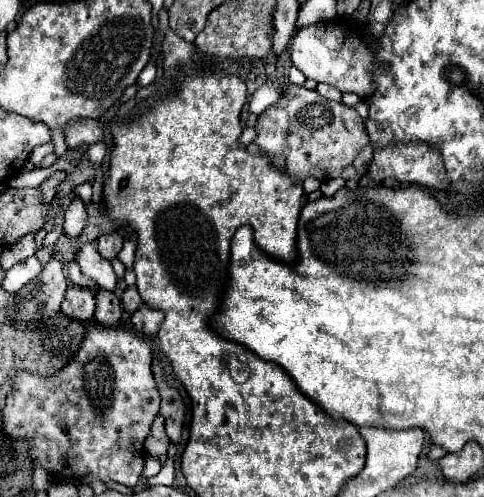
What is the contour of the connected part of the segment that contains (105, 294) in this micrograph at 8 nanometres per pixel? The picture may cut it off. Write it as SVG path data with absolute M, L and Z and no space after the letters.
M98 291L96 293L96 323L106 327L116 327L122 317L122 305L110 291Z

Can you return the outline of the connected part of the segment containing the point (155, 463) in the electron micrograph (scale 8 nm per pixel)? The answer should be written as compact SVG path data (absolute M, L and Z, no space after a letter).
M148 455L148 457L146 457L146 461L144 461L142 479L150 479L150 477L158 475L158 473L160 473L160 467L162 467L160 459L158 459L158 457L152 457L152 455Z

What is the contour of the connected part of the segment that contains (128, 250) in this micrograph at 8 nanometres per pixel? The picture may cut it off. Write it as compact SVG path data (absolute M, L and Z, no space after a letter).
M134 239L124 241L124 247L122 247L120 255L118 255L118 259L126 265L126 269L132 269L132 267L134 267L134 247L136 247Z

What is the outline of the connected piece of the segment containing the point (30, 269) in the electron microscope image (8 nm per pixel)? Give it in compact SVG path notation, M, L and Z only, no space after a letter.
M28 257L28 259L16 263L12 269L6 271L4 281L2 281L2 289L8 293L16 293L20 287L30 283L32 279L38 279L40 271L42 271L40 261L36 257Z

